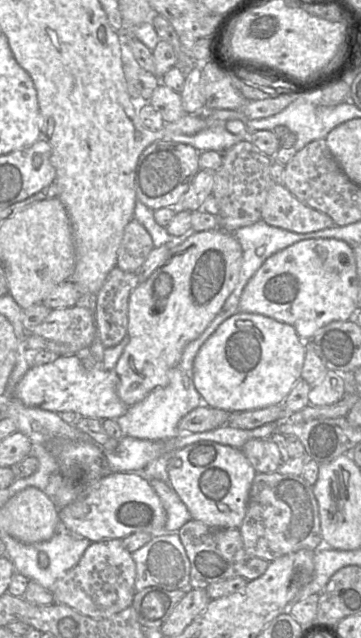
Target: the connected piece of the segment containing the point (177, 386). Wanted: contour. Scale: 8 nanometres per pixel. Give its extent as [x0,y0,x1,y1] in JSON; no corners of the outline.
[116,282,240,440]

